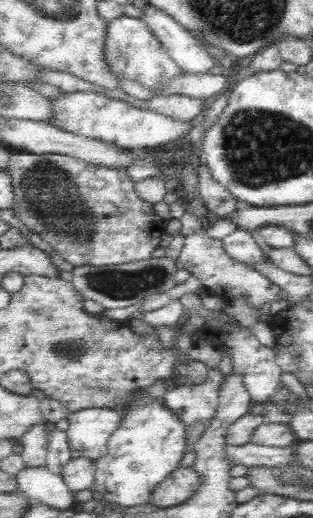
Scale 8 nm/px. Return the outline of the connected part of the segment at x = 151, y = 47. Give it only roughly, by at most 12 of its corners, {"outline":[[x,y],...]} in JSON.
{"outline":[[141,17],[106,23],[103,59],[118,81],[171,94],[186,75]]}

